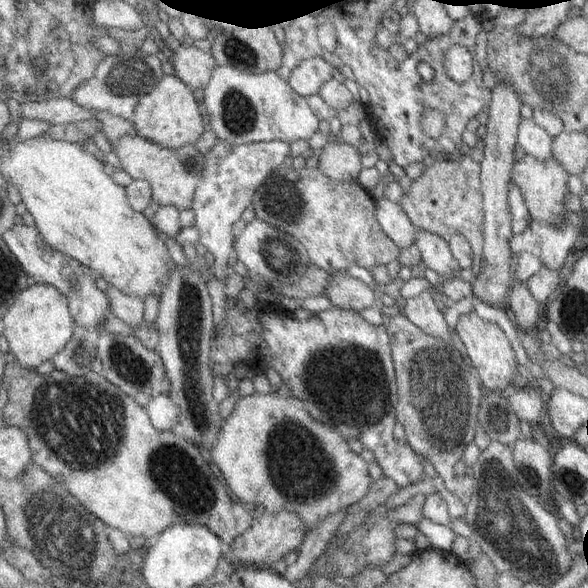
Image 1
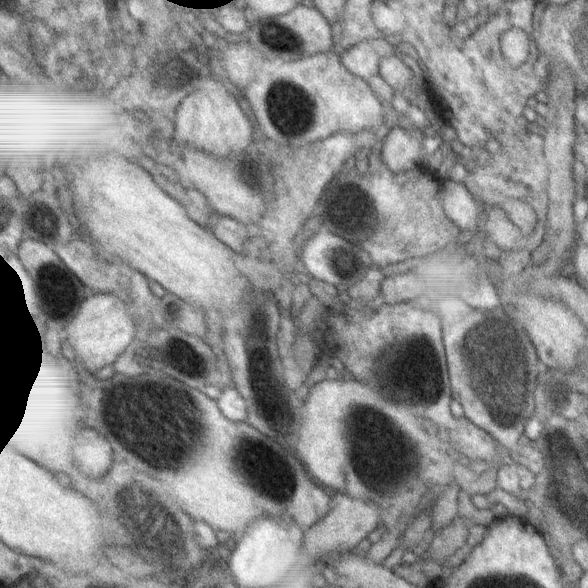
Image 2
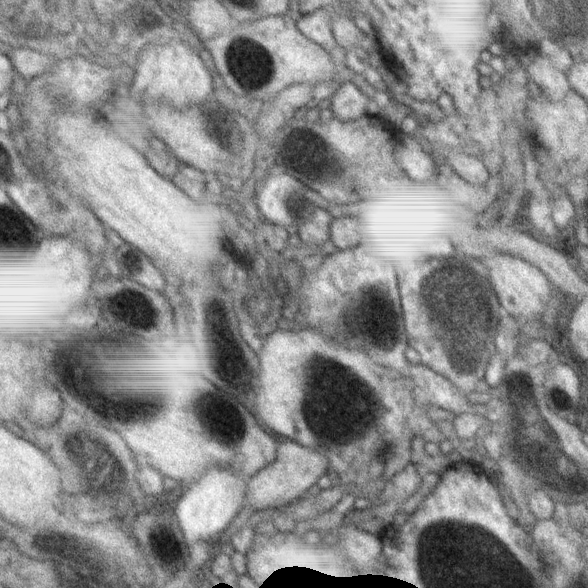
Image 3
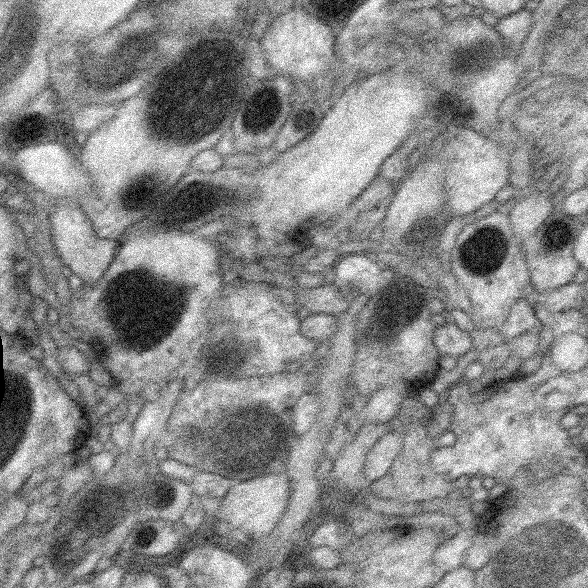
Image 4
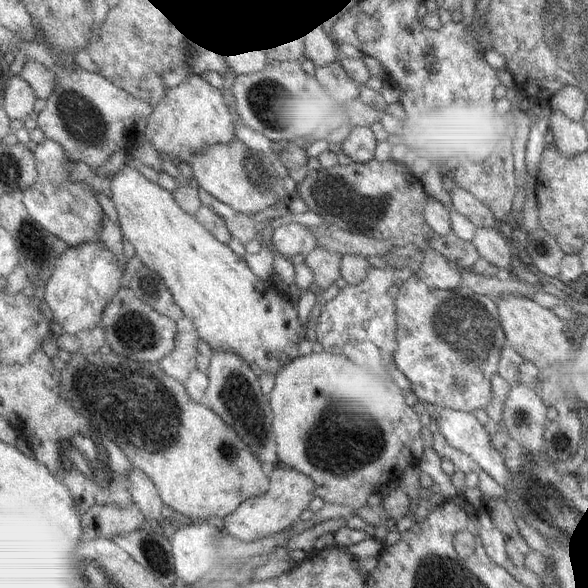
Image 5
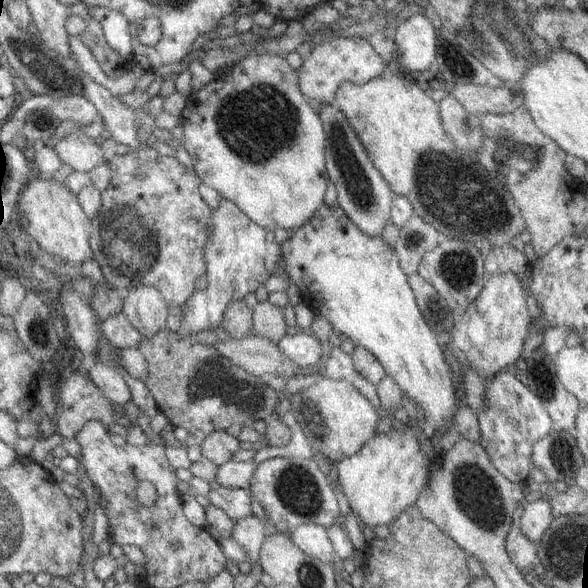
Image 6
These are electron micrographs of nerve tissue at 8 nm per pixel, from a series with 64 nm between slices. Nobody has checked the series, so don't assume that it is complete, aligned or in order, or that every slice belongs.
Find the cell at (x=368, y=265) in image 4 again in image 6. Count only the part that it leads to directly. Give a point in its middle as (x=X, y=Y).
(x=302, y=348)

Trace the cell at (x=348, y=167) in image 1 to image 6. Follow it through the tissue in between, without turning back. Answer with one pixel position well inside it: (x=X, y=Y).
(x=219, y=447)

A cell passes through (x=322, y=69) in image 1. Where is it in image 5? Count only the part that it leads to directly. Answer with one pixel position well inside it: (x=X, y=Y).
(x=334, y=79)

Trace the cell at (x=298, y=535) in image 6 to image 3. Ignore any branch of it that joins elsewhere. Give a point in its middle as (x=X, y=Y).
(x=209, y=17)

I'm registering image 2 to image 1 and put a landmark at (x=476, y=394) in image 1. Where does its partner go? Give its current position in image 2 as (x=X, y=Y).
(x=532, y=371)

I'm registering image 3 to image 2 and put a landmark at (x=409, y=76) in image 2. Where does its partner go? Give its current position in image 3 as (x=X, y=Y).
(x=362, y=38)

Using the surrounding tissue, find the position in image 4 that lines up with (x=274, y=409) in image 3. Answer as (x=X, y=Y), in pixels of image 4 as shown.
(x=146, y=240)

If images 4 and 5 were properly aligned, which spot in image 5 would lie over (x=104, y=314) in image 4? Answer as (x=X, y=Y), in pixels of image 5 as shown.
(x=350, y=470)

